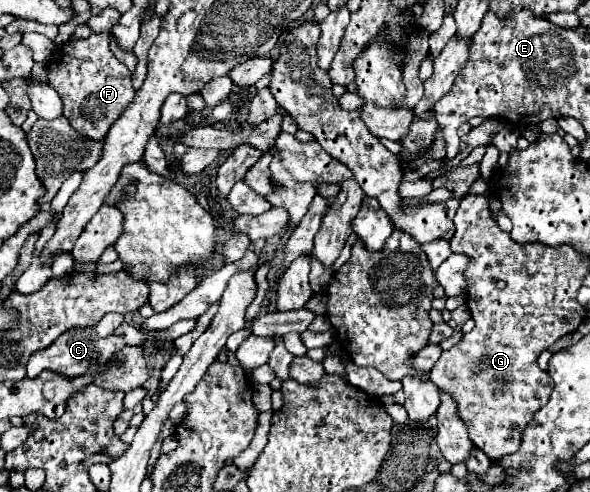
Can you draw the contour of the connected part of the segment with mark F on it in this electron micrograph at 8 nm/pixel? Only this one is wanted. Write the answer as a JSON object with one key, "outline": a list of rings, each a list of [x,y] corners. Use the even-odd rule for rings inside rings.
{"outline":[[[110,33],[90,35],[86,39],[72,37],[68,43],[56,49],[52,61],[48,63],[48,83],[64,101],[64,117],[68,117],[70,125],[78,133],[94,141],[102,141],[106,137],[112,123],[134,101],[136,95],[132,81],[128,81],[128,77],[132,76],[124,75],[122,63],[110,51],[110,39]]]}

